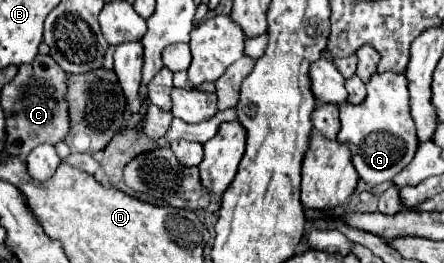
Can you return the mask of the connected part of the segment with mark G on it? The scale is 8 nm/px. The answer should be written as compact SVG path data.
M393 71L375 73L367 83L365 103L363 105L343 103L339 109L341 109L341 131L337 139L351 149L353 167L367 185L379 185L391 181L403 167L407 167L407 163L411 163L419 141L415 135L415 123L411 123L409 89L405 75Z

